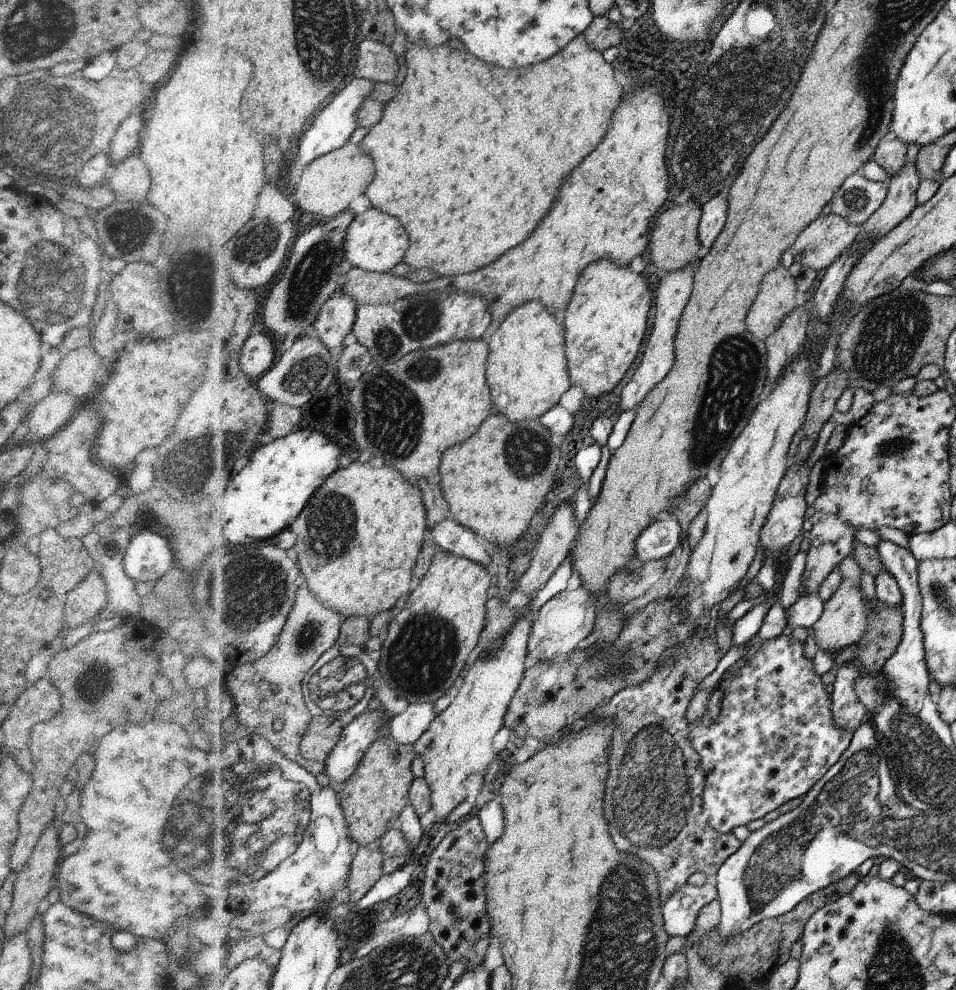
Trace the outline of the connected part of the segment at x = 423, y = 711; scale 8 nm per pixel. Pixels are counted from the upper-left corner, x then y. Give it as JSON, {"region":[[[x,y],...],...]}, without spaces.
{"region":[[[412,703],[391,722],[392,736],[403,745],[415,745],[438,716],[436,703]]]}

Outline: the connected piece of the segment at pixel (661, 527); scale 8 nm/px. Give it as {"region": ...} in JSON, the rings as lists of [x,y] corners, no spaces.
{"region":[[[674,518],[668,520],[656,520],[654,524],[646,527],[646,536],[638,540],[638,556],[634,562],[646,562],[646,560],[658,560],[668,558],[678,548],[680,542],[680,526]]]}

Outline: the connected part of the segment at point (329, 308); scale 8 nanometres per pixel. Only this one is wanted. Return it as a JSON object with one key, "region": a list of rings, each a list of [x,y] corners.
{"region":[[[338,290],[325,304],[314,324],[318,338],[322,339],[328,348],[338,348],[346,340],[346,336],[354,332],[360,307],[352,295]]]}

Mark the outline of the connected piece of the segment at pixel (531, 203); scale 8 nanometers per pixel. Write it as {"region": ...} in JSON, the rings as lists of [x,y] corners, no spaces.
{"region":[[[583,34],[571,40],[558,52],[558,56],[554,55],[554,58],[550,58],[542,64],[536,64],[534,68],[504,70],[498,66],[490,66],[490,64],[474,58],[472,54],[450,48],[450,46],[440,46],[434,50],[414,46],[408,52],[408,68],[410,68],[410,76],[404,84],[404,92],[394,102],[388,104],[384,120],[380,124],[376,124],[374,128],[371,127],[371,132],[361,142],[362,146],[375,158],[377,164],[377,175],[367,190],[367,196],[374,207],[397,216],[407,229],[410,228],[412,244],[404,262],[412,270],[430,268],[439,274],[440,278],[480,270],[482,266],[492,264],[496,258],[500,258],[510,248],[528,240],[528,236],[536,230],[538,220],[542,220],[550,212],[566,176],[602,142],[602,138],[606,136],[606,132],[610,128],[610,124],[602,124],[602,122],[606,122],[610,112],[613,114],[623,100],[624,90],[622,85],[614,80],[612,66],[604,60],[602,52],[598,52],[588,44]]]}

